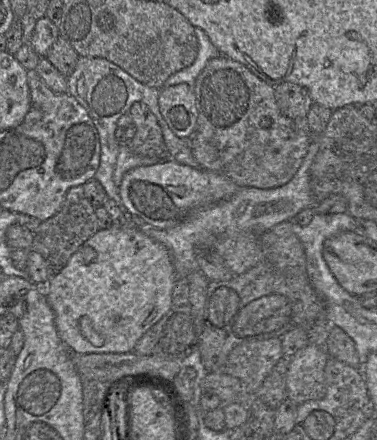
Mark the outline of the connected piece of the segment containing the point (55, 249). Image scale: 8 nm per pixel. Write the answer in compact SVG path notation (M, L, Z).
M75 186L66 193L59 212L40 223L40 226L34 232L31 250L38 252L45 259L52 277L66 266L70 257L78 251L84 242L100 230L101 227L95 215L95 209L86 199L83 186Z

